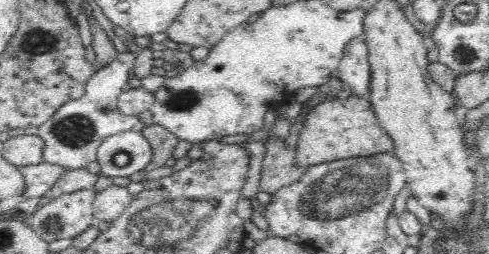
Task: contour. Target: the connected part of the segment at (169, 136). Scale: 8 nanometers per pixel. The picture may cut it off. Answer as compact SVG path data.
M155 123L145 126L141 132L149 140L152 149L152 160L145 170L149 172L165 166L165 161L171 159L175 146L181 139L162 125Z

